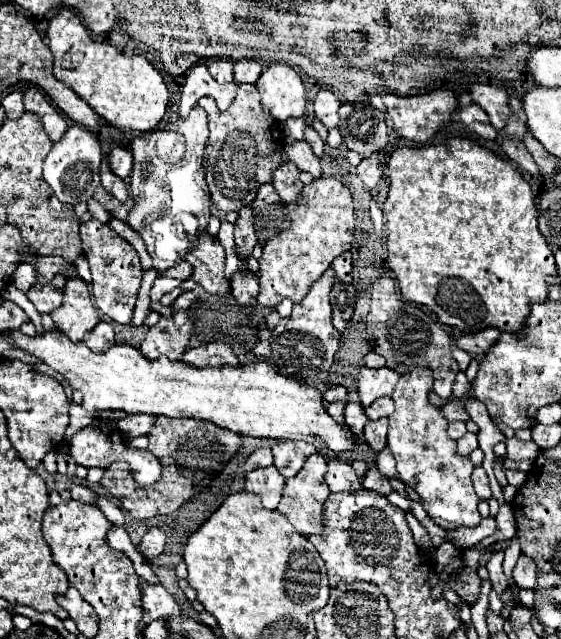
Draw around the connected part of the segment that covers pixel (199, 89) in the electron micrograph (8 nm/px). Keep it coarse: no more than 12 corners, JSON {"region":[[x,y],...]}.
{"region":[[204,63],[190,69],[182,87],[180,117],[204,95],[218,97],[220,83]]}

